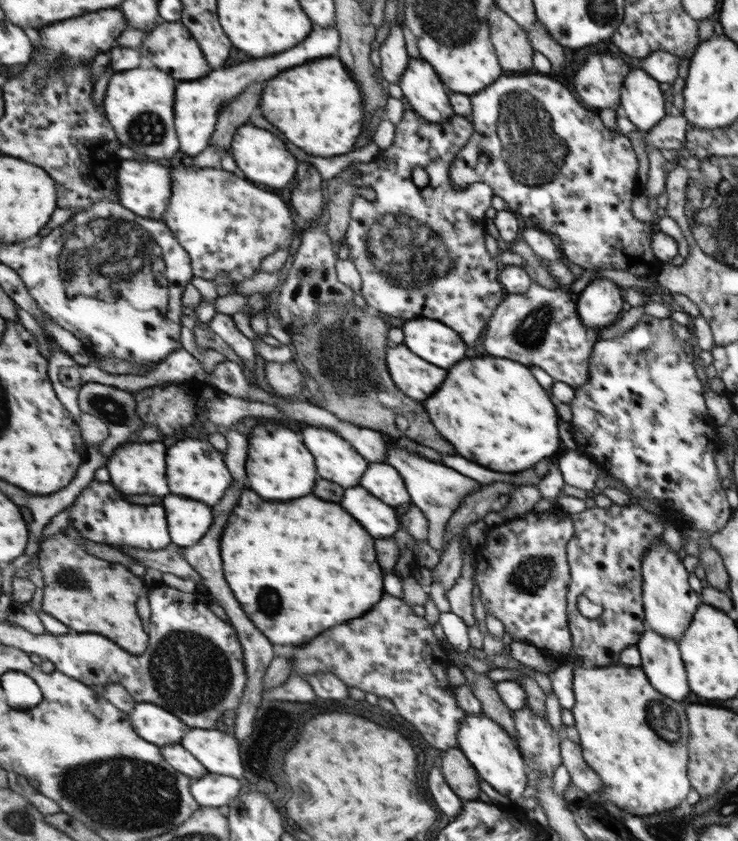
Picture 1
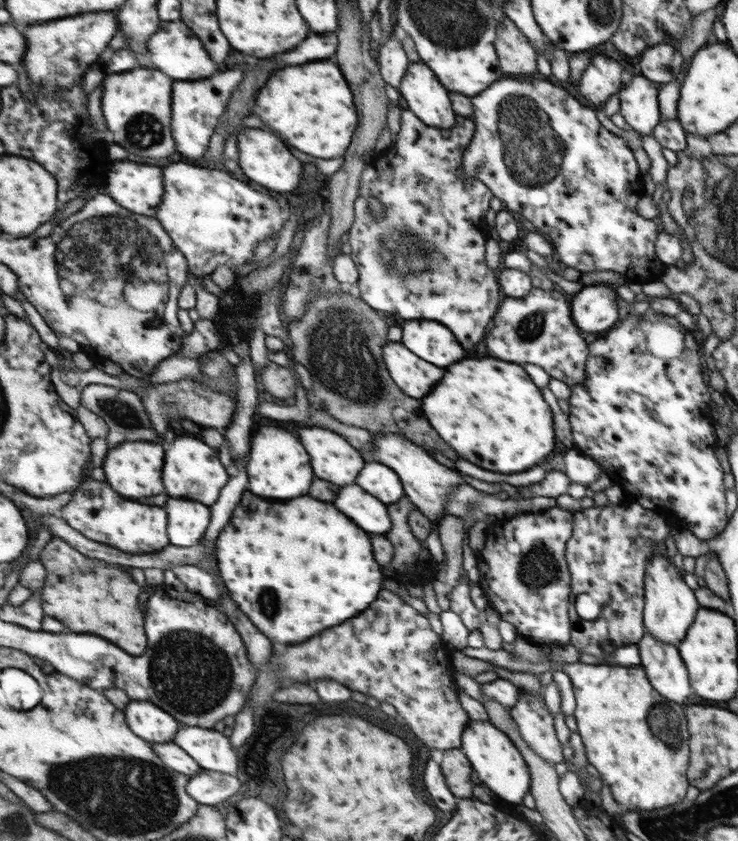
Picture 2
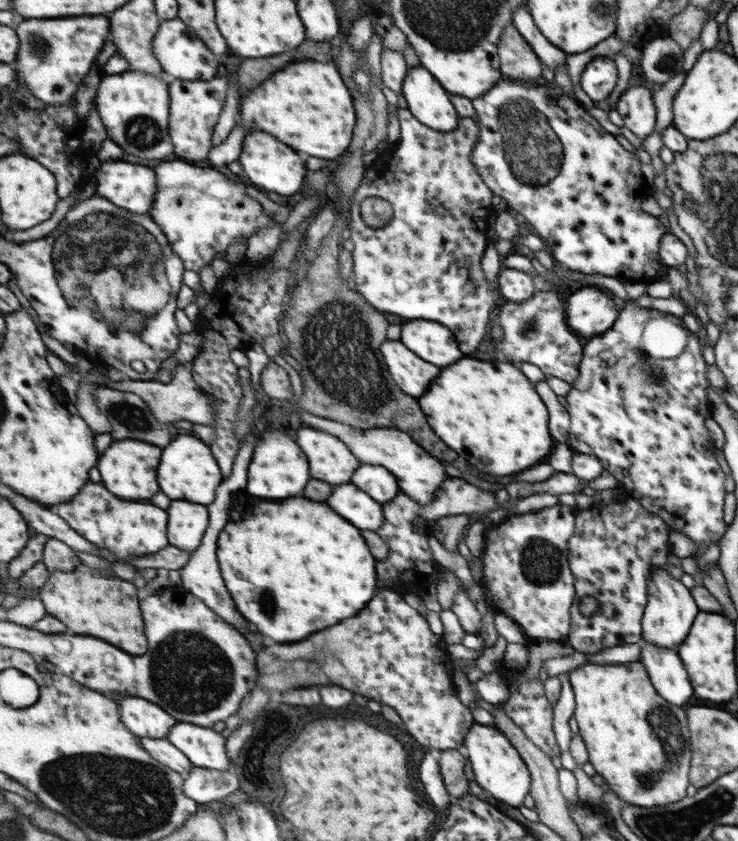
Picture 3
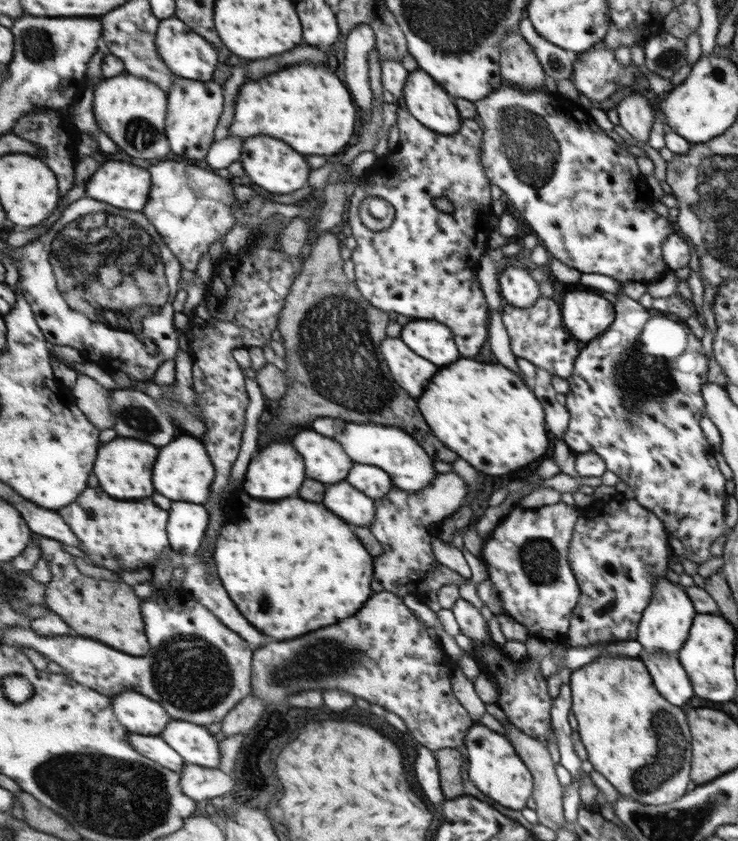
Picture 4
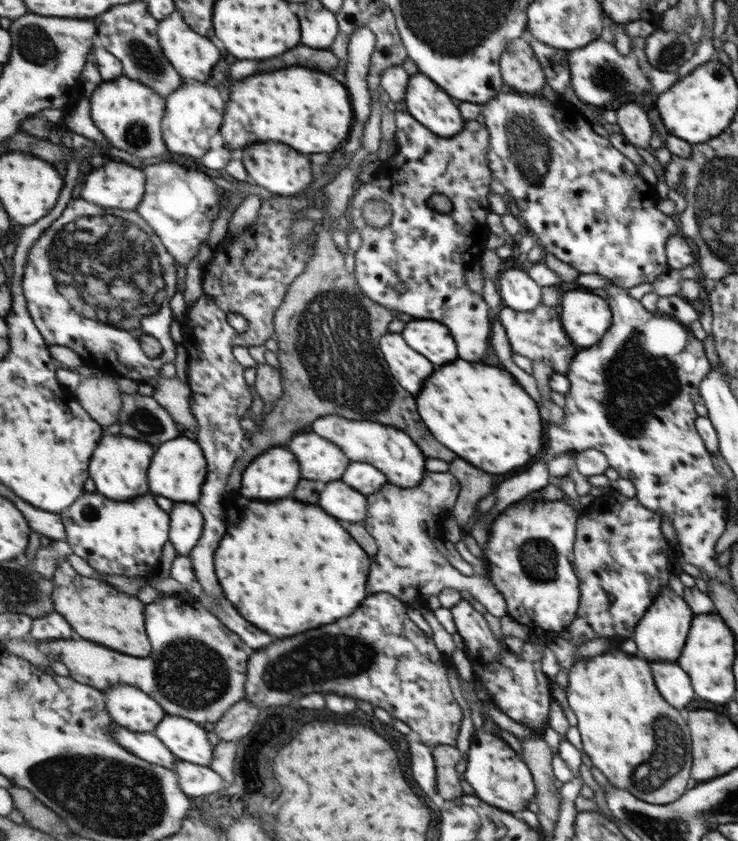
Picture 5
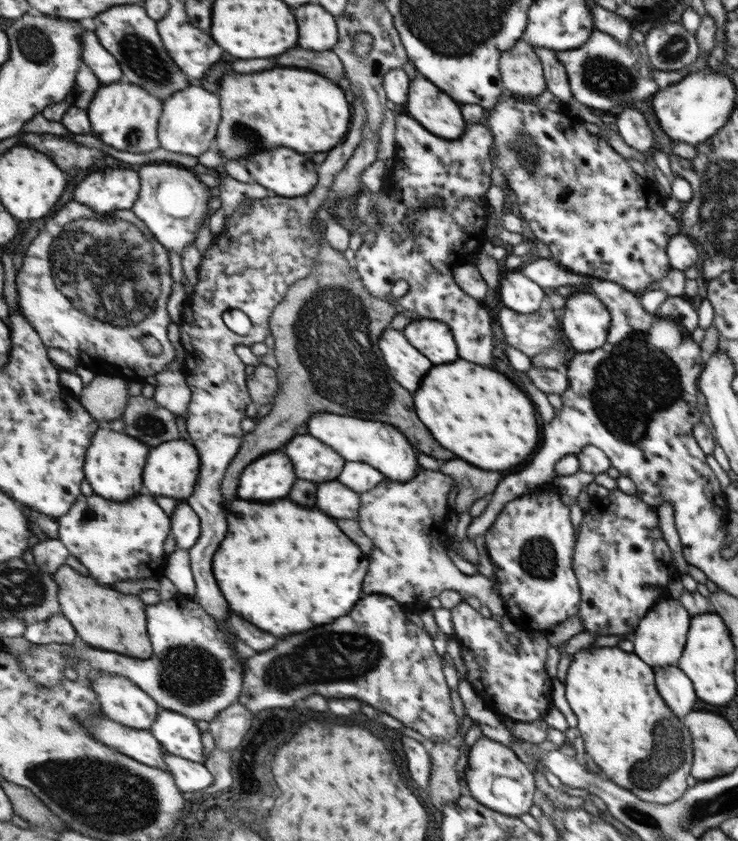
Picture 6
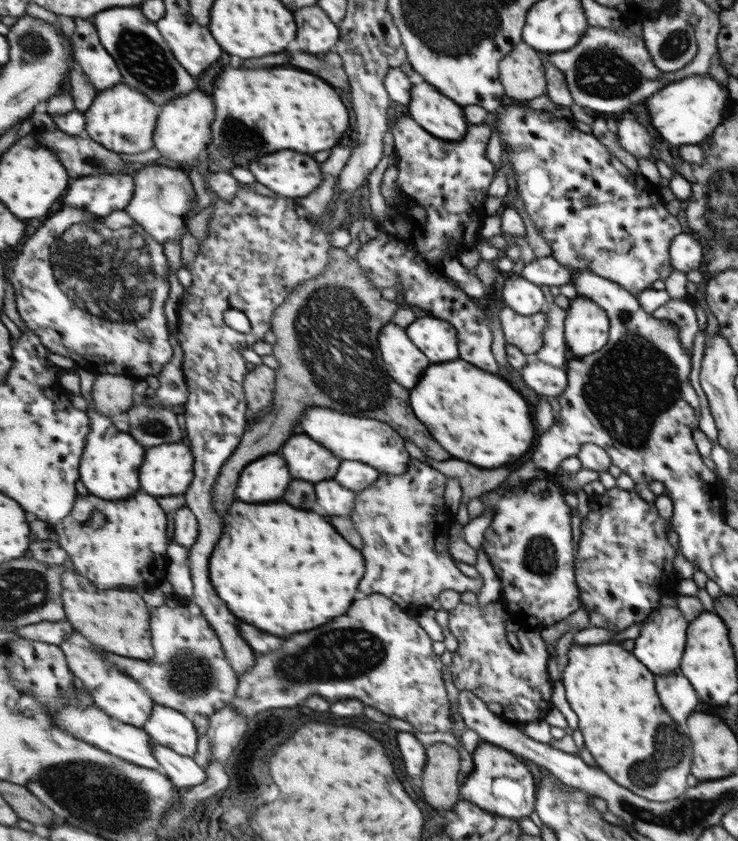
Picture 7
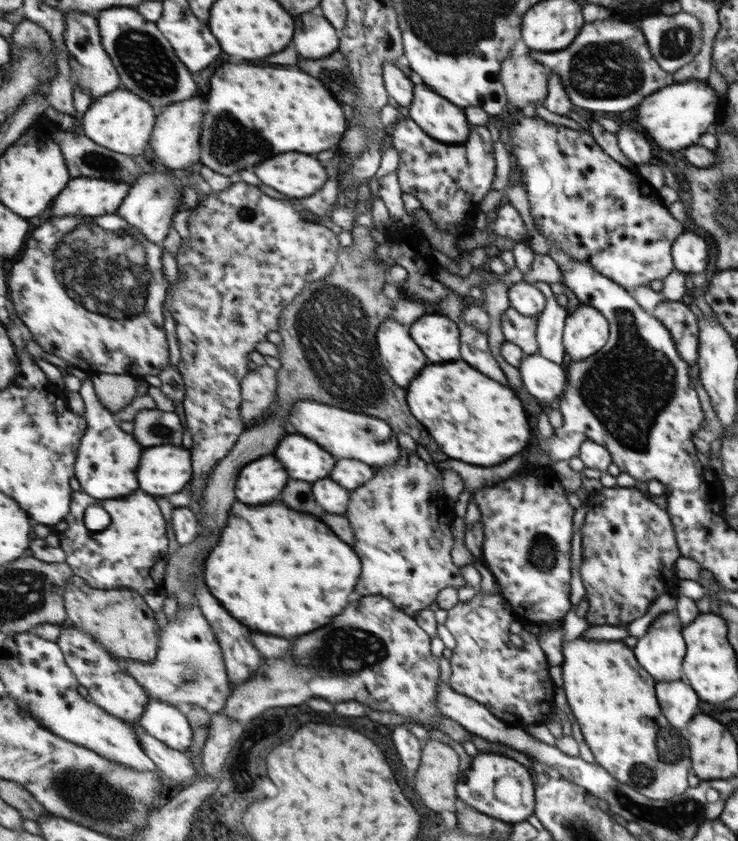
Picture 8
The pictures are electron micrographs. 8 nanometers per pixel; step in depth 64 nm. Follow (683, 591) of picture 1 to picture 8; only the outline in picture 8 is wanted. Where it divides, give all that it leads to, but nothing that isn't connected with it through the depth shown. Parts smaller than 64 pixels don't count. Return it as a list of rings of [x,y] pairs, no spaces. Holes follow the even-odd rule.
[[[675,612],[659,614],[649,626],[643,638],[633,646],[639,664],[657,680],[669,682],[681,678],[681,658],[685,646],[681,638],[681,618]]]

